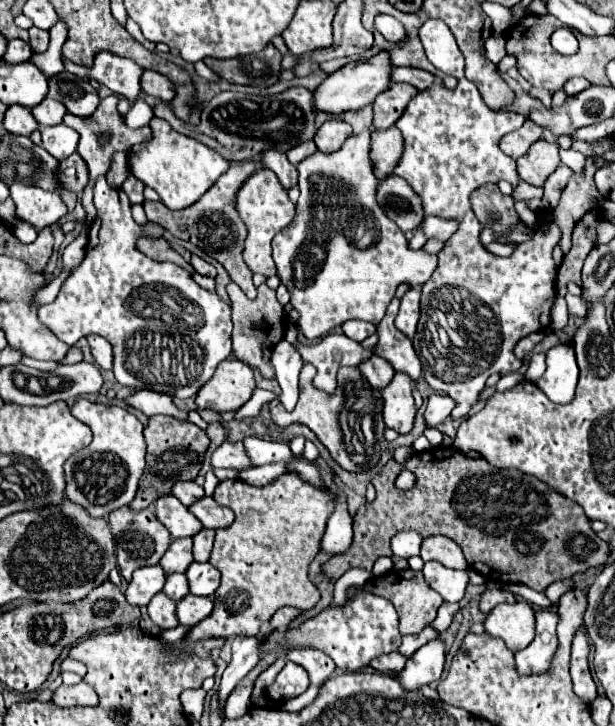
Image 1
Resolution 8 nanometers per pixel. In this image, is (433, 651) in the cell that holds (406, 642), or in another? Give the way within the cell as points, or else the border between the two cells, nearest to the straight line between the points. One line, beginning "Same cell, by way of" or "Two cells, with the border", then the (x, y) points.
Two cells, with the border (408, 660), (415, 651), (418, 651), (430, 640), (440, 636)

